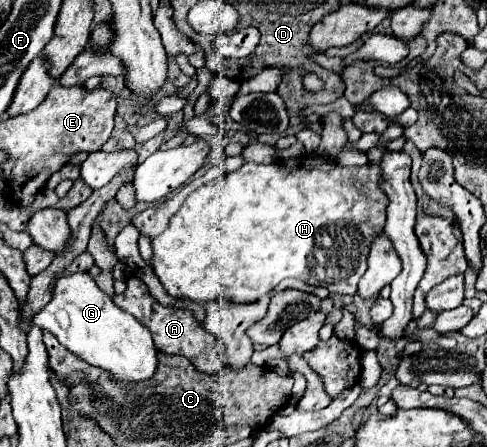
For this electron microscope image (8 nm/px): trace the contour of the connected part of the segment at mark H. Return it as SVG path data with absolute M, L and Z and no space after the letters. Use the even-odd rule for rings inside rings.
M316 153L296 157L296 159L278 159L276 163L270 163L270 165L246 162L238 171L224 173L216 181L206 183L188 195L188 199L182 203L180 211L172 217L168 229L152 239L150 265L152 265L154 273L158 275L160 283L164 285L164 289L172 297L178 297L178 299L184 297L184 299L190 299L196 303L206 303L206 301L214 301L214 299L228 299L230 303L254 303L260 297L264 297L268 291L272 291L282 279L288 279L288 277L302 279L304 283L314 285L314 287L326 287L330 293L354 295L358 291L358 281L366 271L366 257L370 253L374 235L378 235L378 231L382 231L382 227L384 227L386 207L388 207L388 197L380 191L380 167L374 163L366 163L362 167L342 167L336 161L320 157Z

